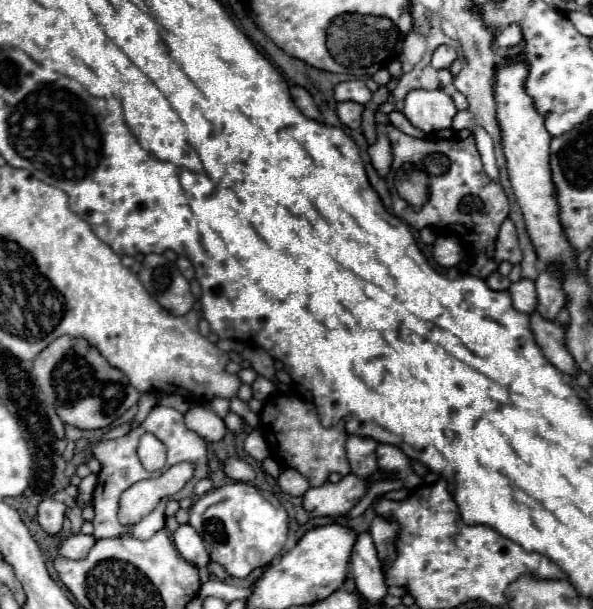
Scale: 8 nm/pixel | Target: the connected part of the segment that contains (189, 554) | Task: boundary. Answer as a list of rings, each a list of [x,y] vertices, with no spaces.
[[[190,523],[178,525],[178,529],[172,533],[172,541],[174,541],[176,549],[180,551],[180,555],[200,569],[202,581],[208,581],[208,569],[206,569],[208,561],[210,561],[208,551],[204,549],[204,543],[202,543],[200,535],[194,531],[194,527]]]

